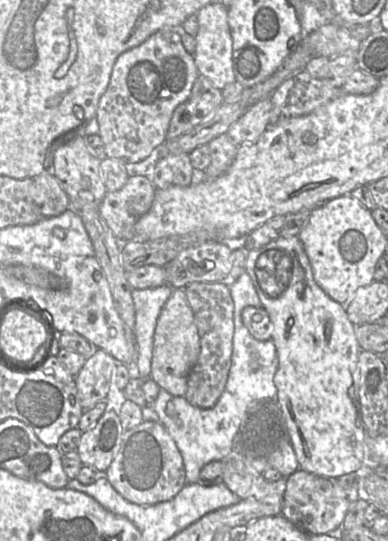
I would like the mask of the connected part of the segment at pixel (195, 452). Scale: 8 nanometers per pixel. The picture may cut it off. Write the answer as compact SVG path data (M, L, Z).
M244 271L241 276L235 281L229 281L228 285L231 292L231 297L234 301L234 338L231 368L228 375L226 387L212 408L199 408L187 401L187 399L179 396L174 396L165 389L160 388L158 397L153 404L153 409L159 416L159 422L165 427L168 433L175 441L184 462L185 478L187 484L199 482L200 471L204 465L211 461L221 461L238 445L238 437L241 432L243 423L247 417L250 406L261 400L275 400L278 395L277 387L274 383L274 376L278 369L279 359L273 340L259 341L256 340L245 327L242 321L242 311L246 306L262 307L262 303L256 292L251 277Z

